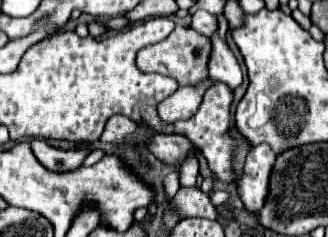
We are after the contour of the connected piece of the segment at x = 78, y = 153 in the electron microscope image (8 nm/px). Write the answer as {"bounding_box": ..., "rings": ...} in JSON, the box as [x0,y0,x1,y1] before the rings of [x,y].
{"bounding_box":[31,139,89,173],"rings":[[[33,139],[31,141],[31,149],[35,153],[35,157],[51,171],[63,173],[63,171],[71,171],[81,167],[83,159],[89,155],[87,149],[73,149],[73,151],[63,151],[63,149],[55,149],[51,145],[47,145],[41,139]]]}

